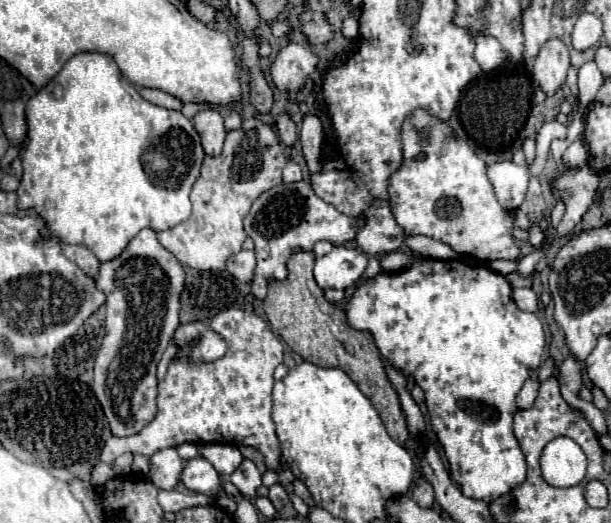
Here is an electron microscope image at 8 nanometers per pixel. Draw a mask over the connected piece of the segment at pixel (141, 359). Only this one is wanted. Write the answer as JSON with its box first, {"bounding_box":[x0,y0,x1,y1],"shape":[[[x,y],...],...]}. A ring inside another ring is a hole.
{"bounding_box":[93,230,185,436],"shape":[[[141,230],[129,246],[111,262],[103,262],[97,288],[105,292],[105,336],[95,360],[93,392],[103,406],[111,432],[131,436],[141,432],[157,414],[155,368],[179,326],[181,292],[185,270],[181,262],[165,250],[155,230]]]}

